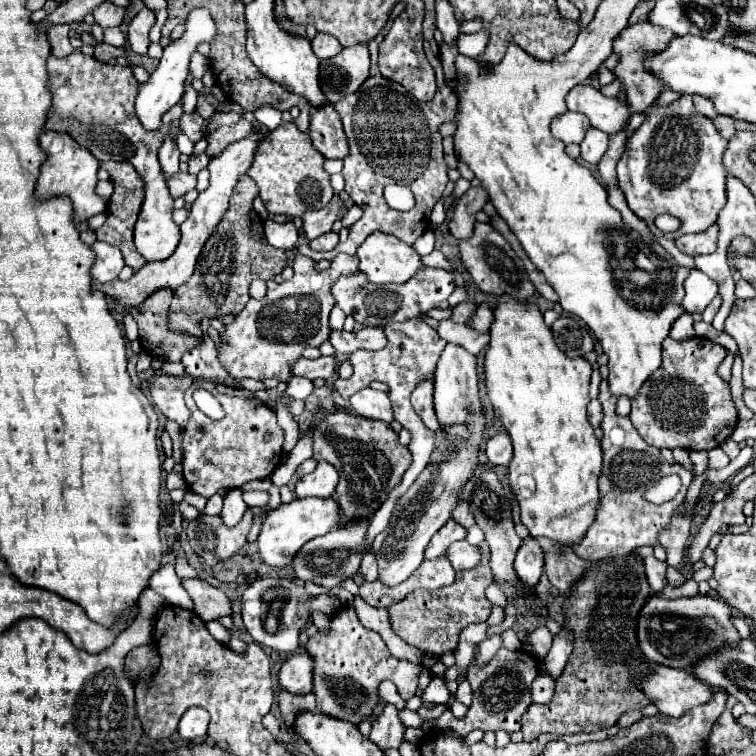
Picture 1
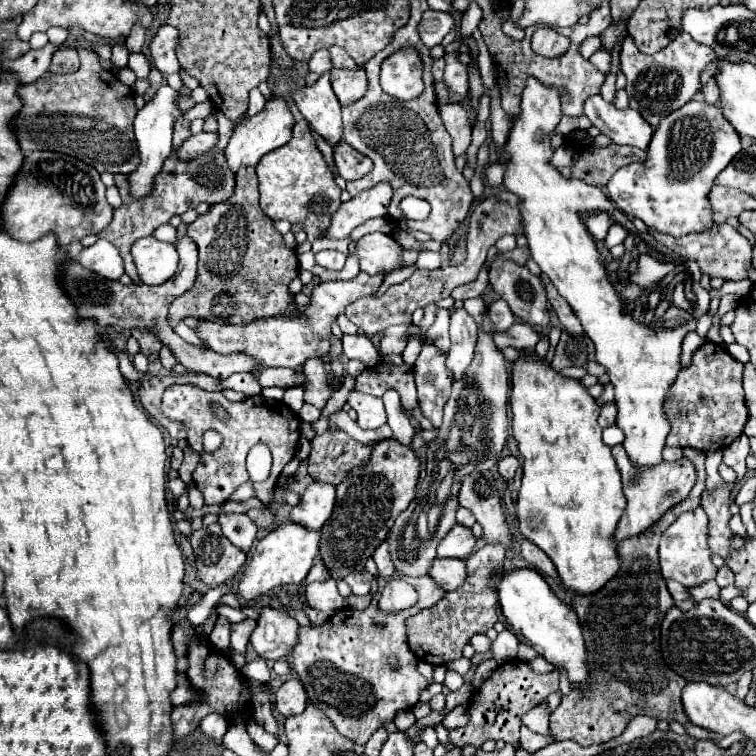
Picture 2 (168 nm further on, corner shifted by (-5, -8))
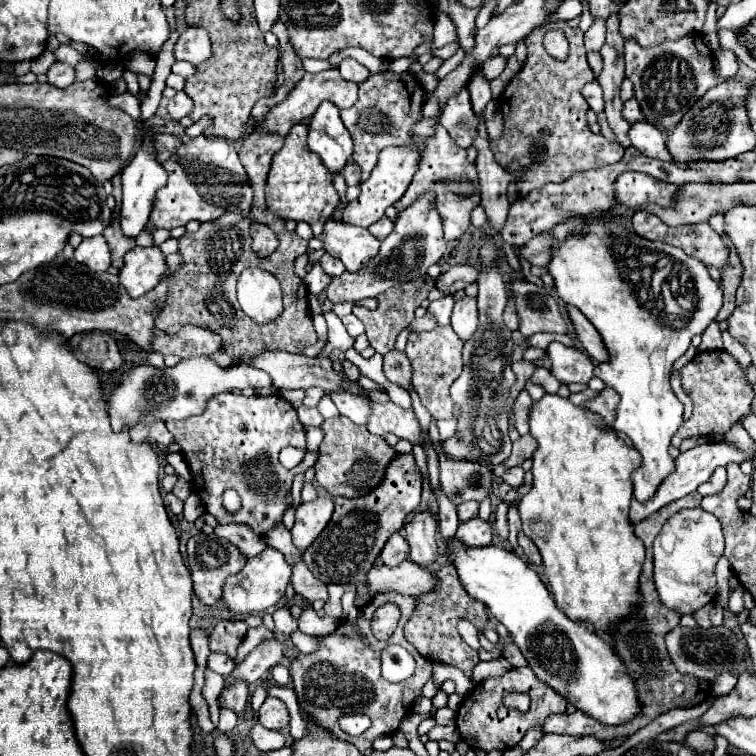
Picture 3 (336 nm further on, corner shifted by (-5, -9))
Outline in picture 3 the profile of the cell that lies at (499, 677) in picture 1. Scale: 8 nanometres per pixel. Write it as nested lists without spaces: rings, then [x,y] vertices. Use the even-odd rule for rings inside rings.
[[[511,668],[507,674],[487,678],[475,686],[475,690],[463,700],[457,710],[457,728],[461,740],[469,748],[481,748],[485,752],[505,750],[515,746],[533,724],[541,724],[549,714],[565,712],[565,706],[567,700],[553,688],[543,684],[535,676],[535,672],[531,672],[531,668]],[[507,692],[527,692],[527,696],[531,696],[531,708],[527,712],[515,712],[515,708],[507,708],[503,704],[503,696],[507,696]]]

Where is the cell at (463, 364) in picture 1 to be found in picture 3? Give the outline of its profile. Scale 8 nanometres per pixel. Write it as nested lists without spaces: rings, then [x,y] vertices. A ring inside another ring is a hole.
[[[463,298],[461,302],[455,302],[453,314],[451,314],[451,326],[457,336],[461,336],[463,342],[471,340],[477,328],[477,304],[475,298]]]

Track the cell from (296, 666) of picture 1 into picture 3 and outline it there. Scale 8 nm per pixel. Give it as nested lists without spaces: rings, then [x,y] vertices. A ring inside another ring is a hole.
[[[267,698],[259,710],[259,722],[269,730],[281,730],[289,724],[289,710],[279,698]]]

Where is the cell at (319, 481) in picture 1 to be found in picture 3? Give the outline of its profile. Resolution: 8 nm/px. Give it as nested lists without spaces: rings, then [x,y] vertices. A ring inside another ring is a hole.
[[[317,498],[313,502],[303,502],[295,508],[295,524],[291,528],[293,544],[305,550],[327,526],[333,514],[333,500],[331,498]]]

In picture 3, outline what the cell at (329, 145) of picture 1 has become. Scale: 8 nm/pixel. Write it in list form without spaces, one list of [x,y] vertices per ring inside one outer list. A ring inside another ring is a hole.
[[[347,162],[347,168],[343,168],[343,176],[347,186],[357,186],[361,182],[361,168],[353,162]]]

